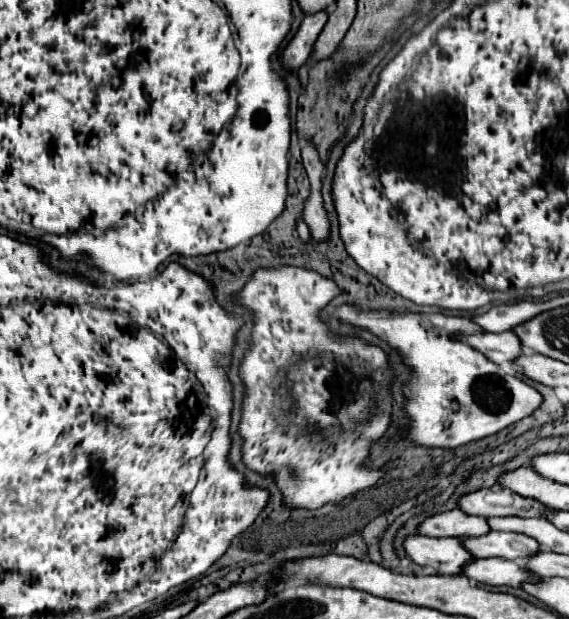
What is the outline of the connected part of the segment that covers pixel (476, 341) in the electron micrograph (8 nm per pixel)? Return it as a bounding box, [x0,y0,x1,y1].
[453,332,521,364]

